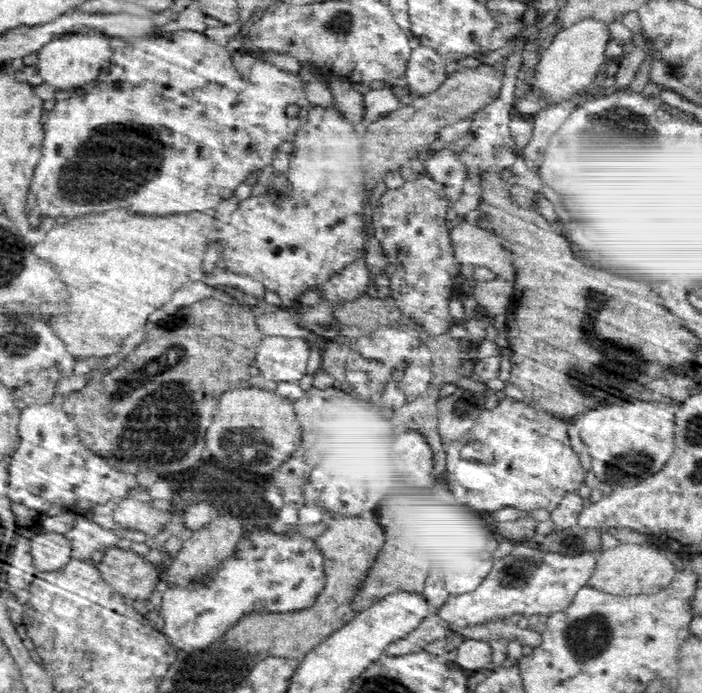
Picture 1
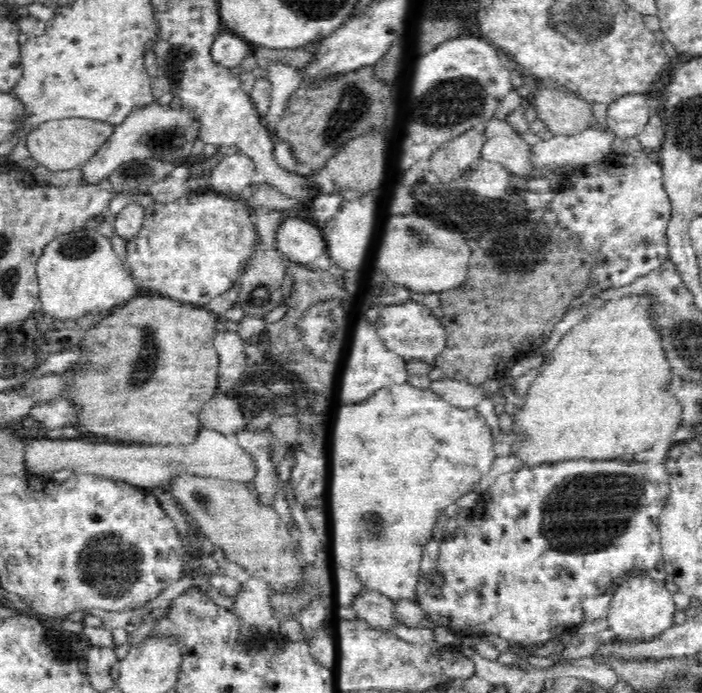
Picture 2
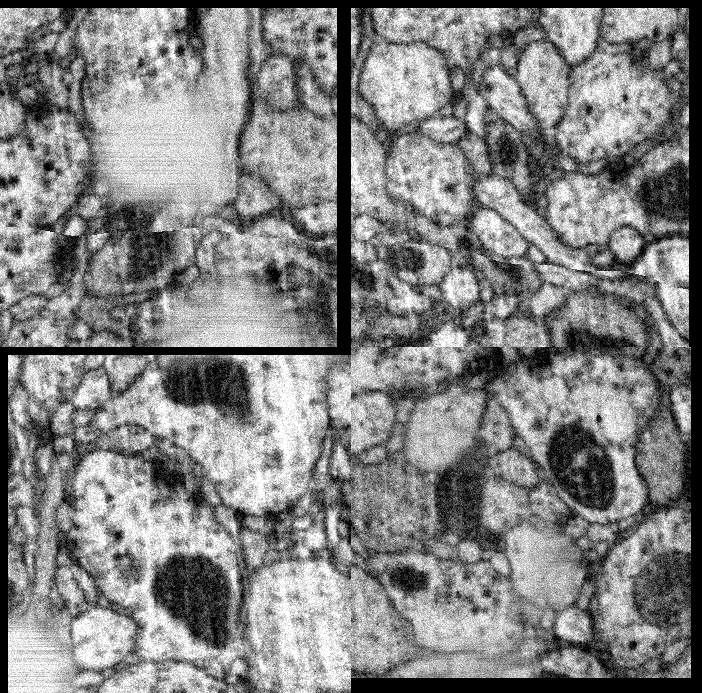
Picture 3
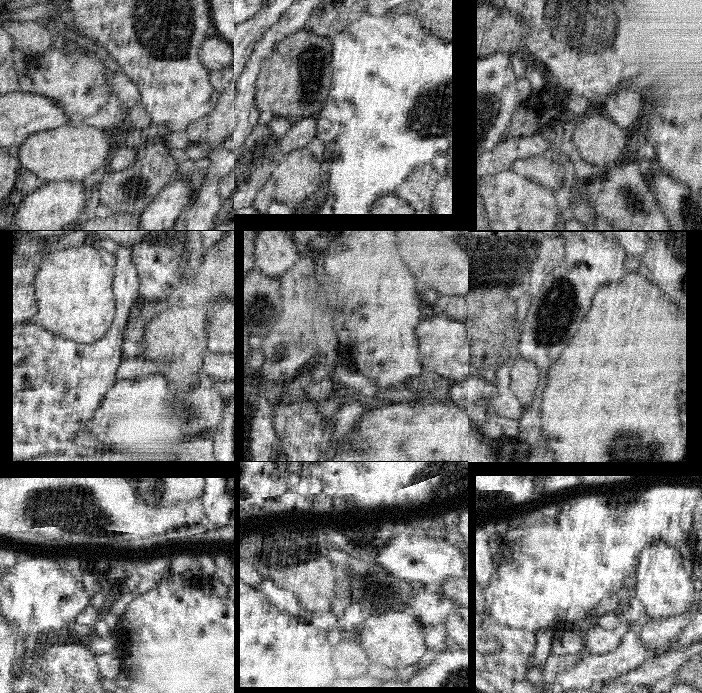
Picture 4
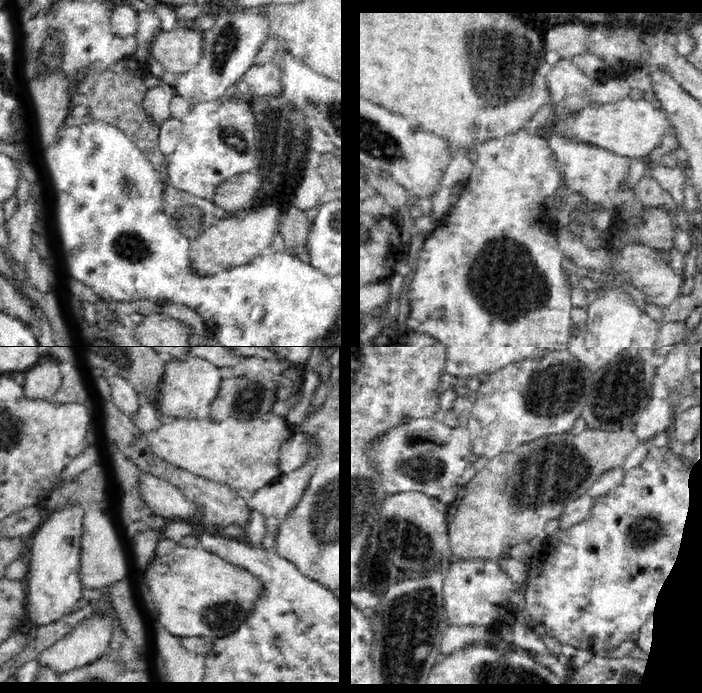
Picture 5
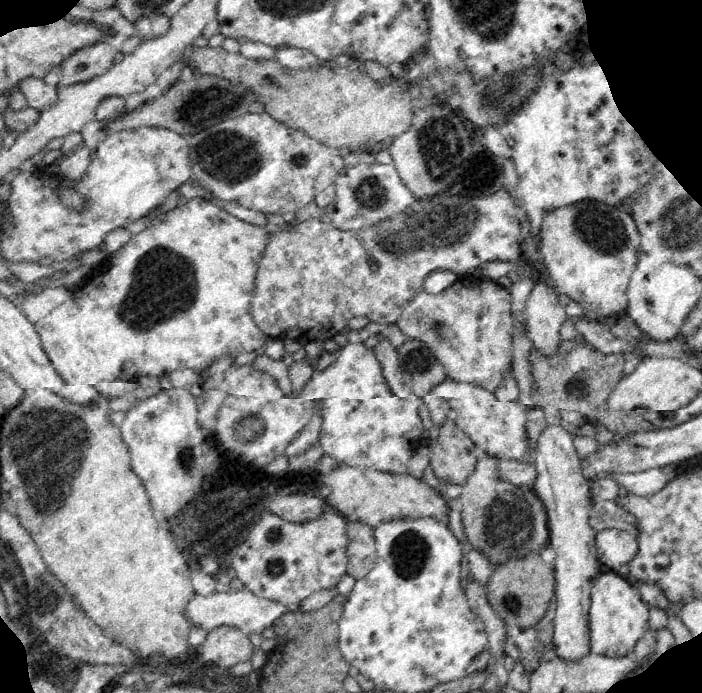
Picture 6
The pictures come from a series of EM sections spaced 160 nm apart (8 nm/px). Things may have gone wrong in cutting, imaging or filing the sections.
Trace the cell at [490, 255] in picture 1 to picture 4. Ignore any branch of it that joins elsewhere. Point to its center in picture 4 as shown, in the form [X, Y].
[66, 507]

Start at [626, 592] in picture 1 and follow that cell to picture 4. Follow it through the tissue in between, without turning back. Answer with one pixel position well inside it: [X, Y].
[65, 152]

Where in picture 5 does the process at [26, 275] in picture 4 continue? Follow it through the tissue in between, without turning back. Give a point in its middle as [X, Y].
[133, 639]

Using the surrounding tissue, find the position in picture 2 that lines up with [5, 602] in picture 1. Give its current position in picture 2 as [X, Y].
[673, 68]

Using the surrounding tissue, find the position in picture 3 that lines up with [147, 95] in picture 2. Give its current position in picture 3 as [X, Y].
[587, 155]

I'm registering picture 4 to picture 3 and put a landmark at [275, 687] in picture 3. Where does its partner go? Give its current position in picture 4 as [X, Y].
[658, 448]

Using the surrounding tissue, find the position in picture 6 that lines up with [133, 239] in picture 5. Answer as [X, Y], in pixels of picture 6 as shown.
[409, 558]

